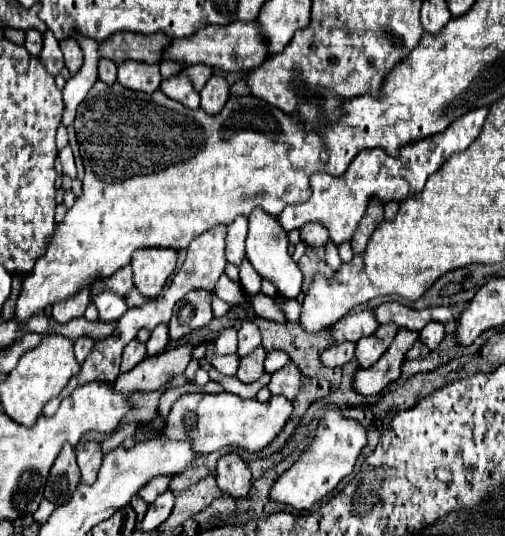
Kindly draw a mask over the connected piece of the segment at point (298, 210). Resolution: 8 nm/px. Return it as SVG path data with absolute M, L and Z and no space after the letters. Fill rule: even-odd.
M488 107L472 109L466 115L462 115L460 119L456 119L454 123L450 123L444 133L436 133L432 137L426 137L422 141L402 147L400 157L396 157L396 159L390 157L380 147L360 151L356 155L356 159L352 159L346 173L342 173L340 177L330 177L330 175L322 175L322 173L312 175L310 177L310 185L312 185L310 199L300 205L288 205L280 215L276 215L276 219L280 221L280 225L286 233L300 229L302 225L306 225L310 221L320 221L328 227L330 237L334 241L338 241L338 243L348 241L352 237L352 233L356 231L362 215L366 213L366 205L368 205L370 197L378 197L382 203L386 203L386 201L402 201L408 195L422 191L426 179L430 175L434 175L450 155L460 153L476 139L476 135L480 133L480 129L486 121L486 115L488 115Z

